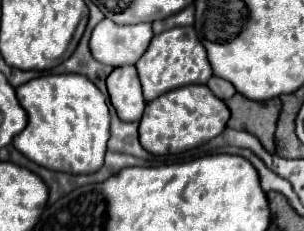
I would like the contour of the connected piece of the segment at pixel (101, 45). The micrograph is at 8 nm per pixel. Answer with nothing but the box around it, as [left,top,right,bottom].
[89,19,151,65]

